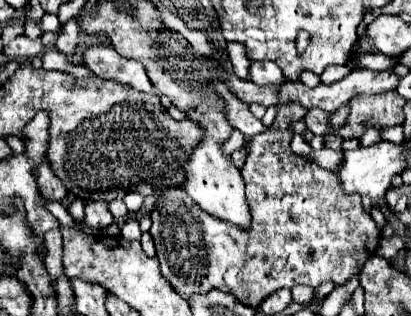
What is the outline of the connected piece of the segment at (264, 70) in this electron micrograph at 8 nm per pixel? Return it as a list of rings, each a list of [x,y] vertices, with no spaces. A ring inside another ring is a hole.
[[[262,60],[262,62],[252,62],[250,64],[250,80],[254,84],[260,84],[260,86],[280,84],[280,82],[284,82],[284,74],[274,62]]]

